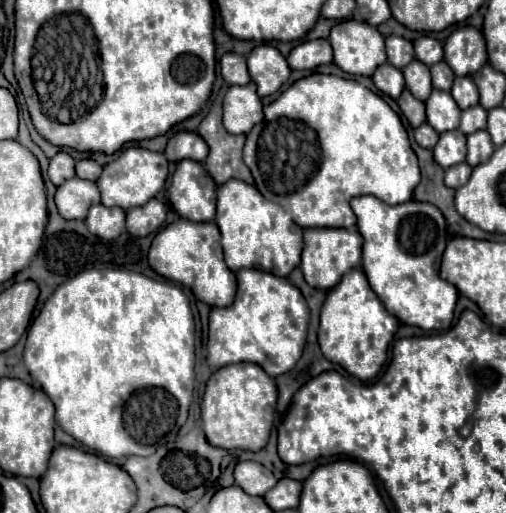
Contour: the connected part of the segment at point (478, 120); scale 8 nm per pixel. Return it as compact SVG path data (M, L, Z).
M476 105L476 107L470 107L466 111L462 111L462 121L460 121L460 131L464 135L470 135L474 131L480 131L486 127L486 109Z

